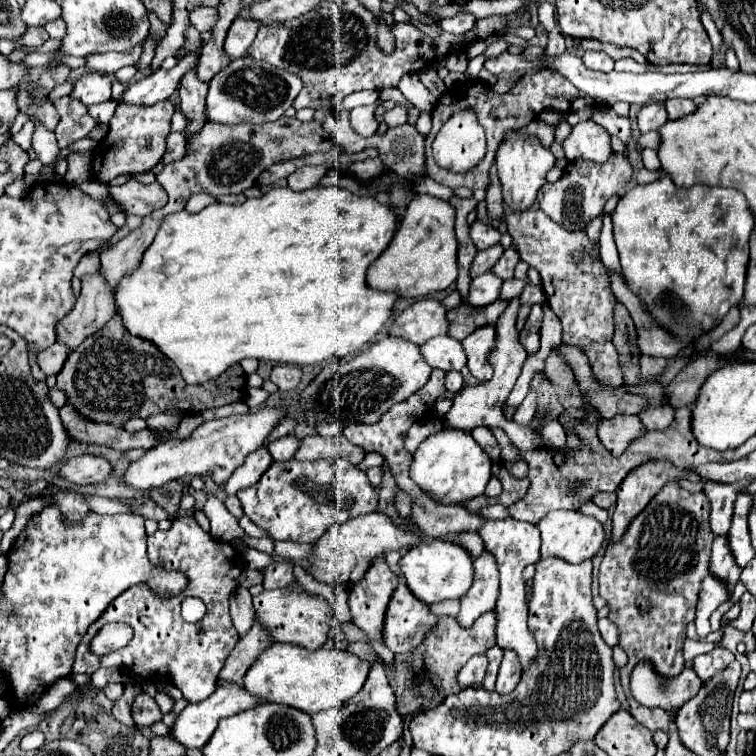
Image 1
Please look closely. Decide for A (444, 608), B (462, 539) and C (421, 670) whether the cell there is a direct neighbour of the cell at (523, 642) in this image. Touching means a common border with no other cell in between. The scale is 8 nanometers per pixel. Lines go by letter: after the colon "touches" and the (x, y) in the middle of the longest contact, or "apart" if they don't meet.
A: apart
B: touches (480, 539)
C: touches (494, 626)

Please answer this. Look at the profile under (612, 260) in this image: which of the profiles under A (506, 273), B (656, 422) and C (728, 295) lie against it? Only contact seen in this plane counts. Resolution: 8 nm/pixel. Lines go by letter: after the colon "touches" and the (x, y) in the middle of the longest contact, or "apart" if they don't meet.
A: apart
B: apart
C: touches (616, 248)

